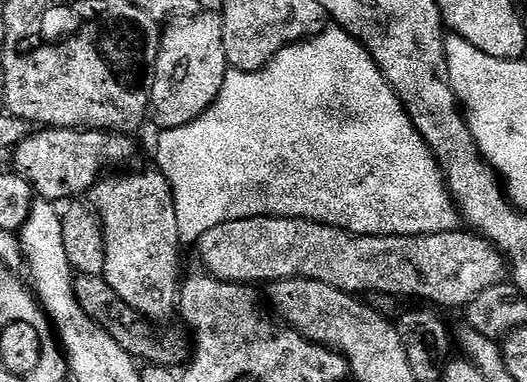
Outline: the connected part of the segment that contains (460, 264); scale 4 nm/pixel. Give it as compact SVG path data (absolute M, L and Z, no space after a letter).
M252 217L211 227L211 231L201 237L199 248L201 261L205 264L202 265L204 272L221 281L270 283L287 280L289 277L306 277L329 283L339 291L354 295L390 293L393 297L422 297L425 300L422 302L442 310L460 310L469 305L471 299L479 295L479 291L500 285L507 277L504 253L481 234L461 227L414 237L361 237L358 233L349 233L345 229L336 229L333 225L324 225L318 221L305 221L302 217Z

